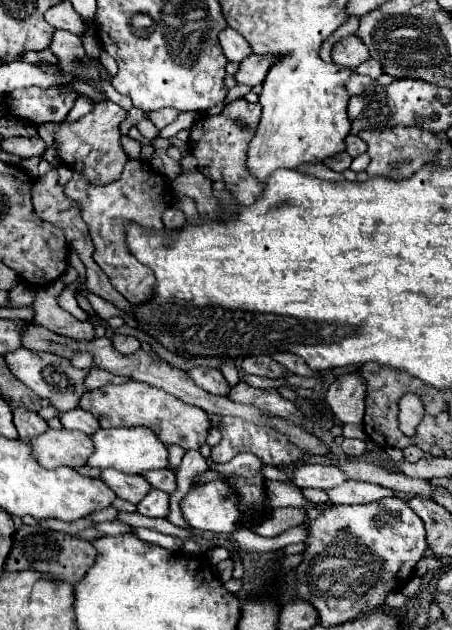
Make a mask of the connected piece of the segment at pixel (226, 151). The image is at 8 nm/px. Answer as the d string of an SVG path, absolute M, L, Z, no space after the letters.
M240 98L240 100L234 100L232 104L228 104L216 116L198 118L190 130L192 132L190 148L192 148L192 154L198 158L198 170L214 182L222 180L228 186L228 190L234 192L242 204L252 204L264 188L264 184L260 180L256 180L246 168L248 144L252 142L252 136L256 134L260 116L262 116L260 104L250 104L244 98Z

